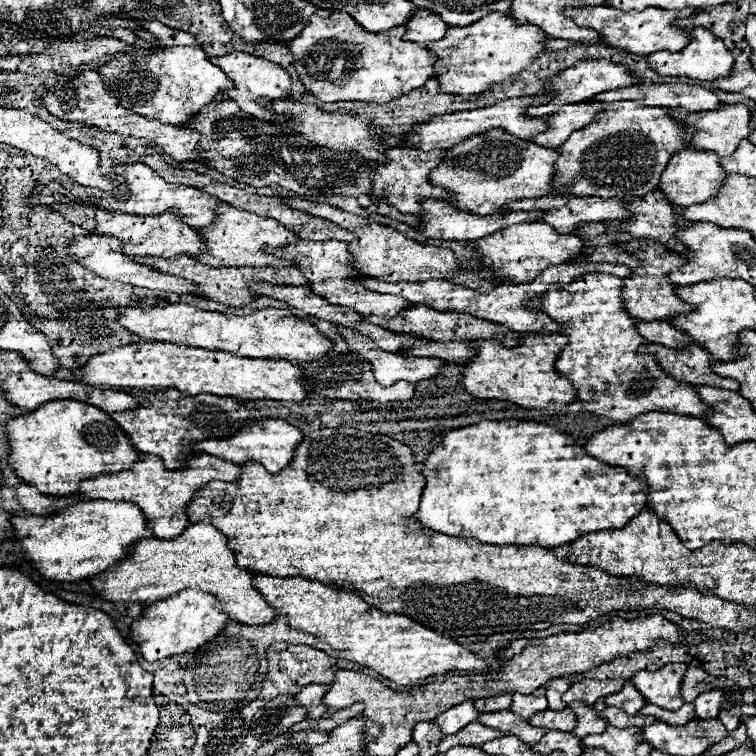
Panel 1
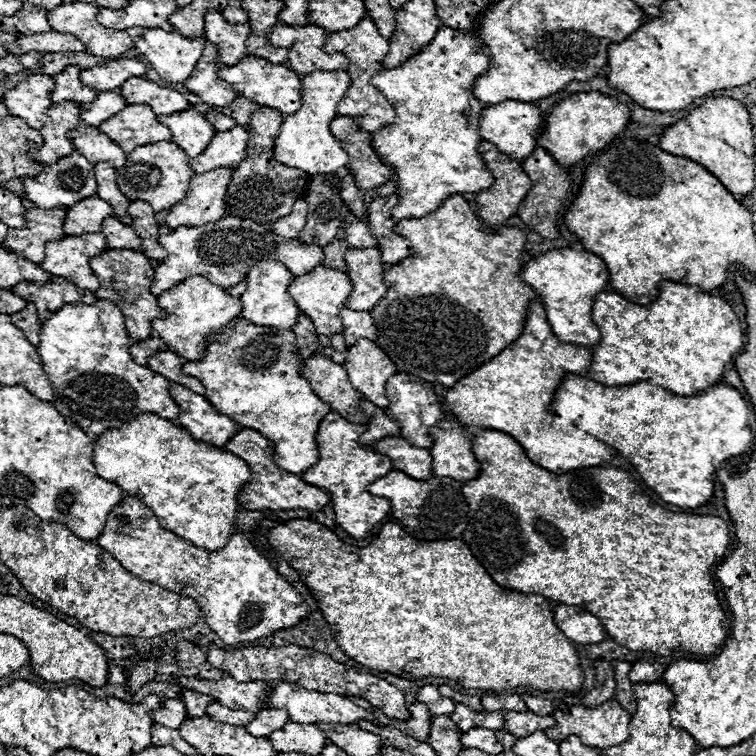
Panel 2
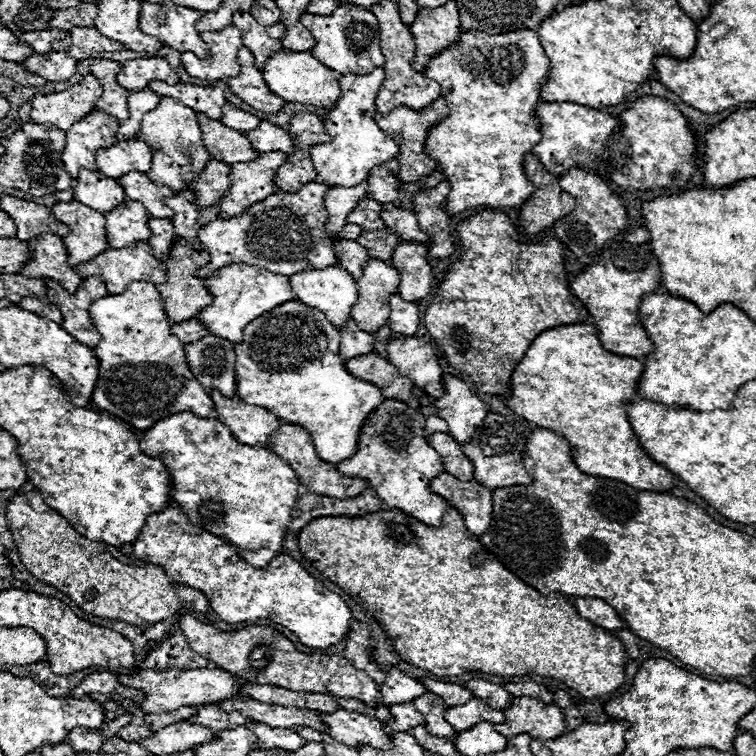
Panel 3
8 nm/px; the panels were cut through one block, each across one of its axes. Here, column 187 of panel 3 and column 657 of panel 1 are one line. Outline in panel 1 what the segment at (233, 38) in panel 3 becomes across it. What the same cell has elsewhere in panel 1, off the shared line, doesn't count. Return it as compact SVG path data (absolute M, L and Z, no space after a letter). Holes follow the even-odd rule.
M694 28L692 30L692 42L680 50L680 52L656 52L648 56L650 68L660 72L662 76L688 76L696 80L718 80L732 76L734 68L734 56L728 48L724 48L724 42L716 38L706 28Z

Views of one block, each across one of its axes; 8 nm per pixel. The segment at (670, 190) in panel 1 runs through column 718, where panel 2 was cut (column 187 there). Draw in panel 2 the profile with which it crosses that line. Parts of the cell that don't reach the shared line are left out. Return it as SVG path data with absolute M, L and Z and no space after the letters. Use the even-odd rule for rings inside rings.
M148 144L146 148L136 148L126 156L124 168L116 170L116 184L130 200L144 200L154 212L160 212L178 204L186 196L192 176L194 172L188 164L188 156L176 144Z

